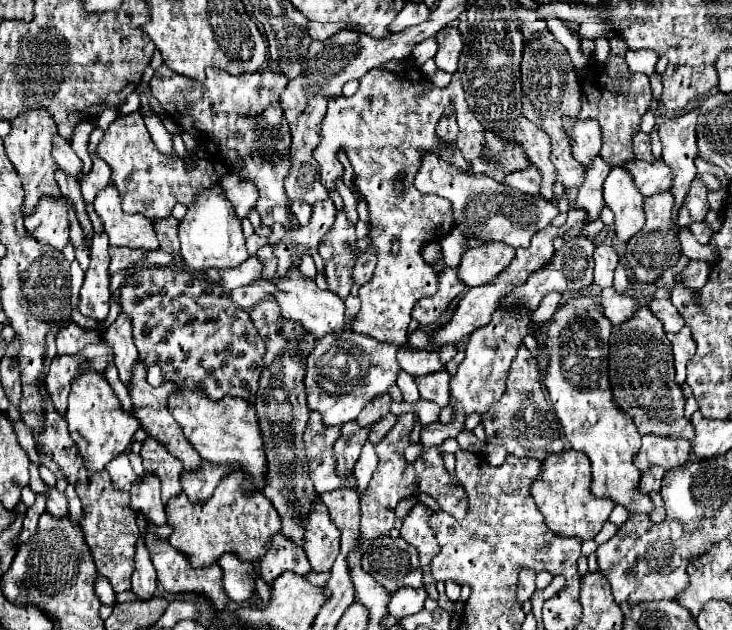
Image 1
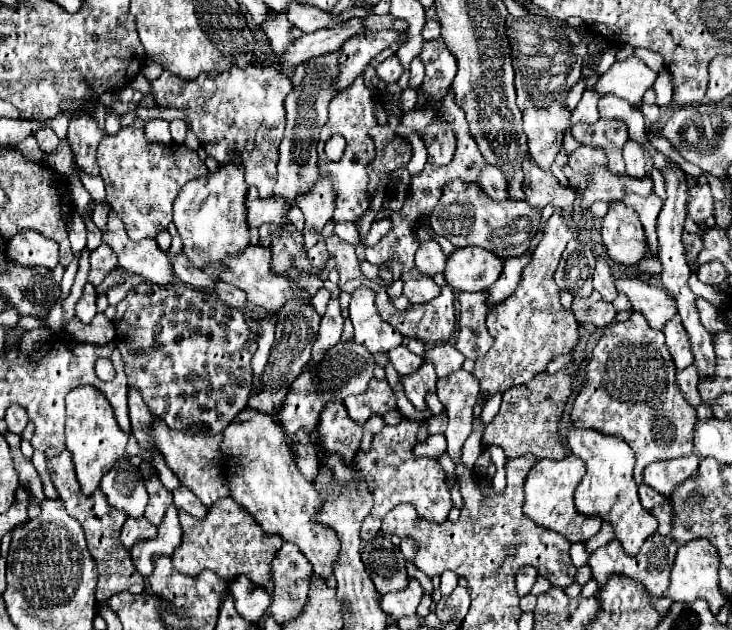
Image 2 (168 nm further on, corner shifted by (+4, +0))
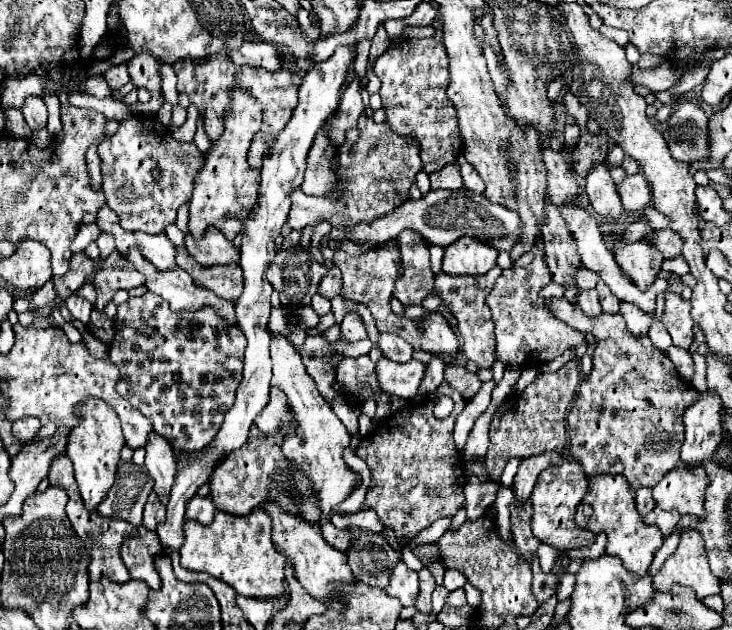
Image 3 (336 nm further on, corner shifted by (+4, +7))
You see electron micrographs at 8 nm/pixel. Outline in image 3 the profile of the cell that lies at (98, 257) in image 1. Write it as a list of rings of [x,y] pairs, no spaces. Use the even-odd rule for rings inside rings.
[[[73,294],[73,296],[69,296],[69,298],[65,300],[65,304],[67,304],[67,308],[69,308],[69,312],[71,312],[73,318],[81,320],[83,324],[89,322],[89,314],[91,314],[91,308],[93,308],[93,306],[91,306],[85,298]]]

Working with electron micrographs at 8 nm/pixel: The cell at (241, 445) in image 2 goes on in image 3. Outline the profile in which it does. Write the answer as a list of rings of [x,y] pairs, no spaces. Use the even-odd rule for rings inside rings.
[[[265,502],[263,508],[265,508],[265,512],[269,512],[269,516],[273,520],[275,546],[281,552],[285,552],[287,558],[293,560],[297,580],[301,582],[301,586],[305,590],[309,590],[309,594],[313,594],[313,598],[317,598],[321,602],[331,602],[331,598],[335,598],[333,586],[331,586],[333,580],[353,582],[353,574],[349,570],[347,556],[341,554],[337,548],[329,546],[329,542],[325,542],[319,524],[307,522],[299,514],[289,514],[287,510],[281,510],[281,506],[277,506],[277,502]]]

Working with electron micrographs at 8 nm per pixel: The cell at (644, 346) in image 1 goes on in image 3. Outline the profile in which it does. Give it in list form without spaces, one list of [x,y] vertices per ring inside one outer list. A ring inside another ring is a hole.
[[[551,298],[551,312],[557,318],[563,318],[569,326],[591,332],[595,336],[595,350],[593,350],[593,370],[589,372],[587,380],[579,384],[577,396],[567,416],[569,424],[569,438],[571,438],[571,456],[581,460],[583,470],[593,474],[623,474],[631,488],[637,490],[641,486],[655,486],[665,472],[679,464],[679,450],[683,444],[683,412],[685,408],[695,402],[693,388],[685,388],[681,382],[673,362],[667,358],[663,350],[657,350],[649,336],[633,336],[621,314],[601,314],[597,318],[589,318],[583,314],[579,306],[569,306],[563,298]]]

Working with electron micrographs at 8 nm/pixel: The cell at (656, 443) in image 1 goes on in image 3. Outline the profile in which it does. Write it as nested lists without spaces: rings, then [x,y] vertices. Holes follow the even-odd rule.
[[[681,462],[653,486],[653,498],[663,510],[677,510],[679,514],[703,518],[703,494],[707,484],[709,480],[703,466],[685,466],[685,462]]]

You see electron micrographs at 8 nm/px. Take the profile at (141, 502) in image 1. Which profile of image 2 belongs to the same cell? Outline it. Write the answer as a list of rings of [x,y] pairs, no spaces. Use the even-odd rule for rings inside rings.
[[[129,517],[121,529],[121,541],[127,549],[131,549],[137,541],[153,539],[155,535],[157,535],[157,529],[153,525],[149,525],[149,521],[145,521],[145,517],[141,517],[141,521],[133,521]]]

